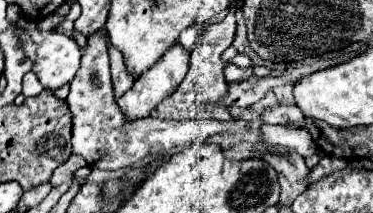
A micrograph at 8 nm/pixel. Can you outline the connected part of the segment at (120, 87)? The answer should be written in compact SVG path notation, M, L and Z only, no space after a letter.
M108 43L108 53L110 53L110 67L112 67L114 95L118 99L126 93L126 89L130 89L130 85L134 83L134 77L130 77L130 71L126 69L122 53L118 49L114 49L114 45L110 45L110 43Z

